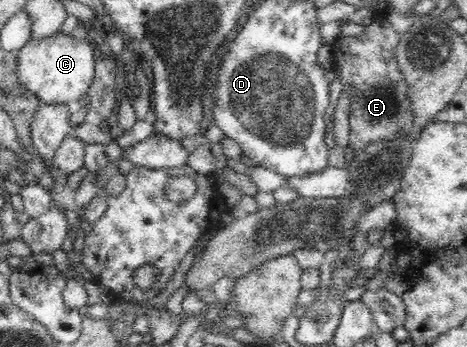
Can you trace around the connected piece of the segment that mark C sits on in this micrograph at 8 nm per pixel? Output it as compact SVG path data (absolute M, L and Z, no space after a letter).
M58 32L40 40L31 40L20 49L18 56L18 78L42 103L68 105L82 102L95 76L96 52L89 39L78 40L72 35Z

